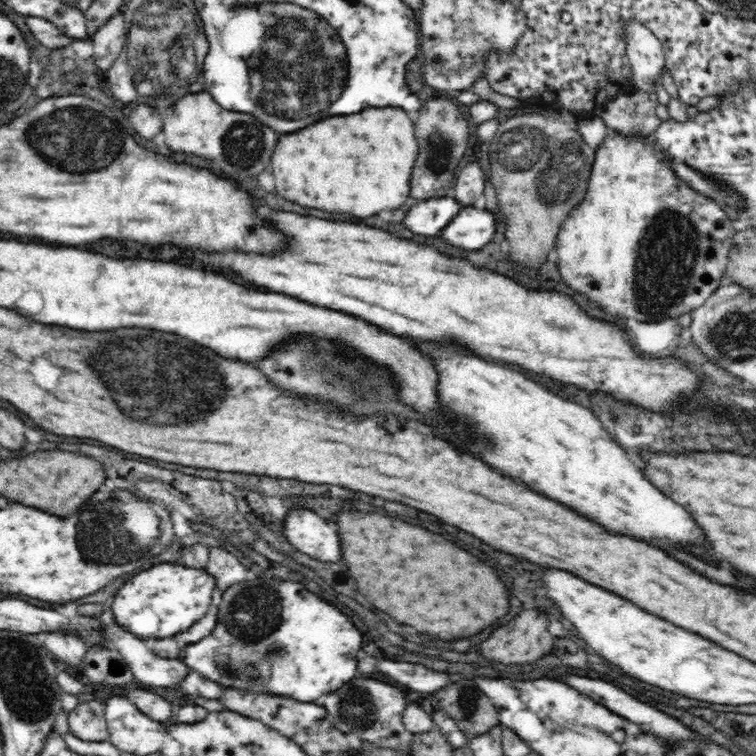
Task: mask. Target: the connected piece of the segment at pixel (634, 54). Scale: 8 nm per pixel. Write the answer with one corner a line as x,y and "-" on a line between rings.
630,20
624,27
632,85
636,90
655,92
656,82
661,82
662,70
666,68
662,44
643,24
635,20

